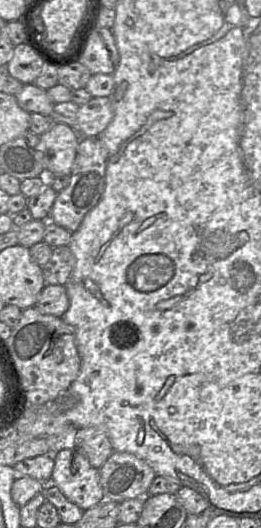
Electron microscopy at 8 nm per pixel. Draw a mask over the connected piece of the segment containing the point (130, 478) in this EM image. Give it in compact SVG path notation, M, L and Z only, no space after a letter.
M113 451L100 468L104 498L118 503L148 495L156 476L148 463L129 452Z

